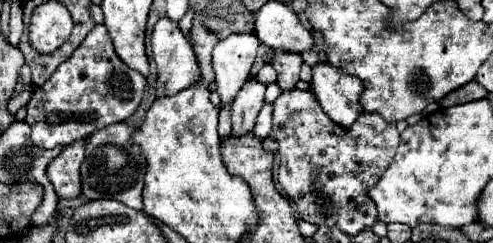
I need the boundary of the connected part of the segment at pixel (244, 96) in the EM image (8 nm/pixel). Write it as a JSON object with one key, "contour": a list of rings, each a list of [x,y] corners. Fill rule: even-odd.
{"contour":[[[250,80],[242,86],[236,102],[232,104],[232,136],[244,136],[252,132],[256,116],[264,104],[264,84]]]}

